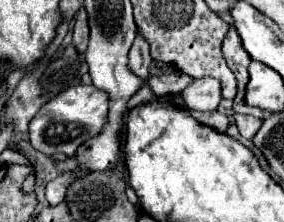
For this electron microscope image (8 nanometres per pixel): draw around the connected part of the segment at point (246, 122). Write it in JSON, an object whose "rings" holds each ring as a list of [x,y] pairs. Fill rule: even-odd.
{"rings":[[[235,114],[235,122],[237,122],[237,128],[239,128],[241,136],[247,138],[247,140],[251,140],[255,136],[255,132],[261,128],[261,120],[259,118],[253,118],[253,116]]]}

